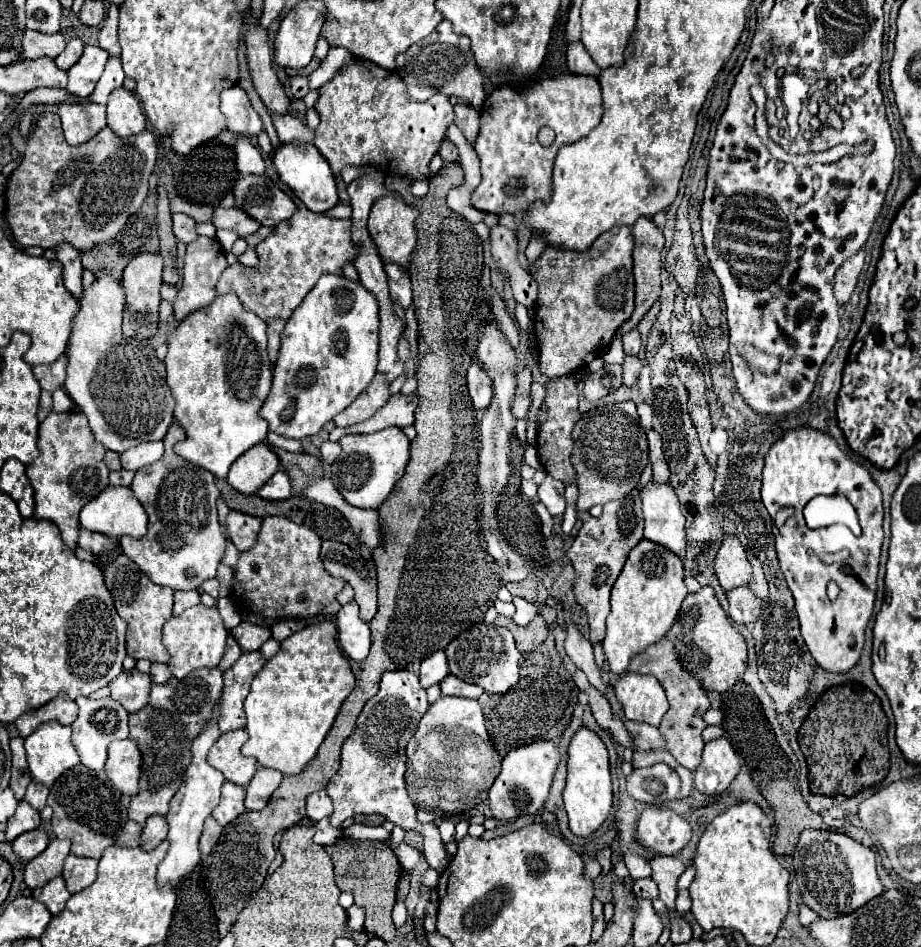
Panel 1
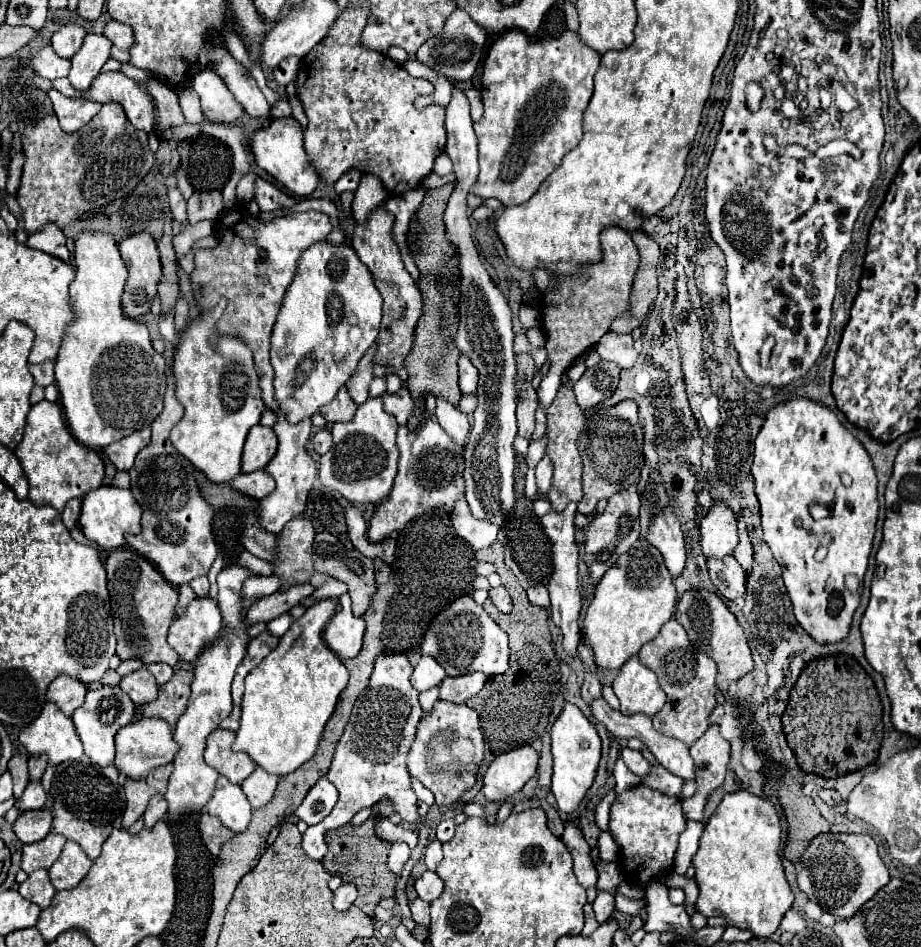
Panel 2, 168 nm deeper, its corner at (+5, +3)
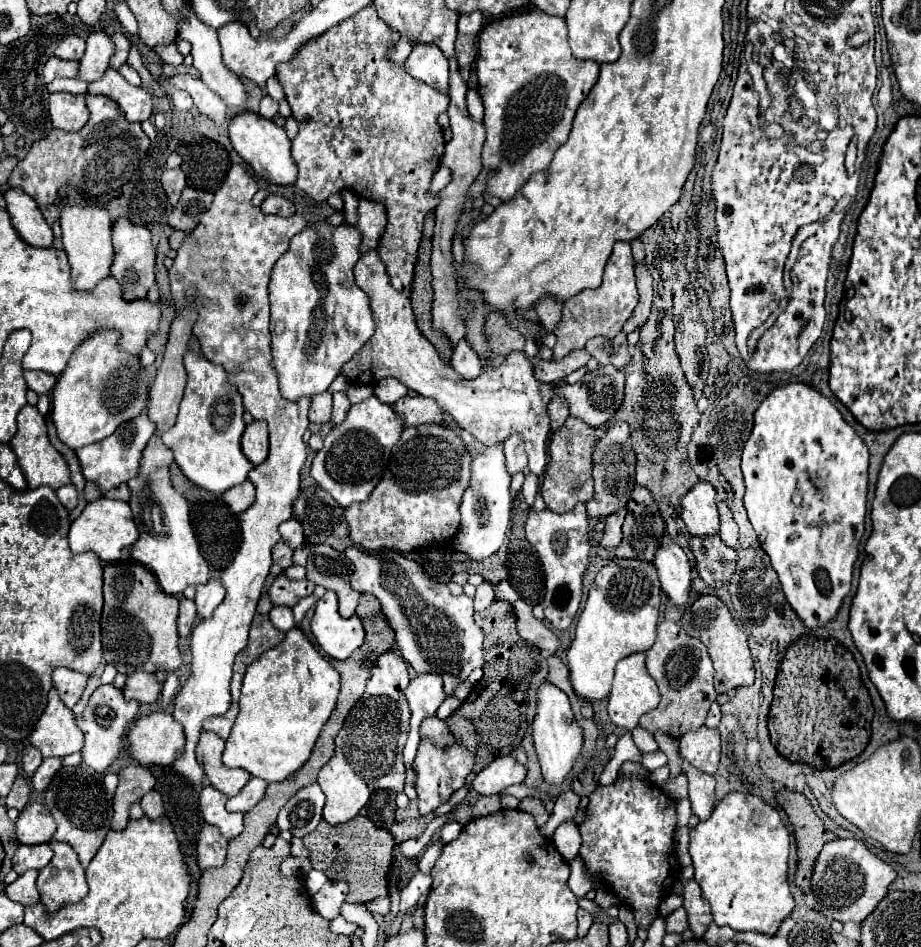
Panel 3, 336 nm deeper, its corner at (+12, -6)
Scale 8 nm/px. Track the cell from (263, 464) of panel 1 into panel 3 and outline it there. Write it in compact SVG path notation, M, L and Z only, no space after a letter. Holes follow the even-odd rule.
M252 422L242 434L242 452L254 464L262 464L268 456L268 428L264 422Z

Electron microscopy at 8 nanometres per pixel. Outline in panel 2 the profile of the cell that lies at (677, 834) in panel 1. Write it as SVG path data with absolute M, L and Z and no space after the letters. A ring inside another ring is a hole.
M635 785L617 795L609 813L609 833L619 845L619 867L627 883L647 887L673 869L677 839L685 829L681 799L667 797L647 785Z

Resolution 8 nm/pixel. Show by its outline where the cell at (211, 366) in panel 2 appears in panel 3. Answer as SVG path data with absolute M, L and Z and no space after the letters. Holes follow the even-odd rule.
M188 350L184 354L184 368L188 372L188 382L178 420L162 434L162 442L172 450L176 464L190 482L208 492L222 494L224 490L242 484L254 468L240 450L240 438L246 426L242 420L242 396L236 386L230 384L226 370L198 352Z

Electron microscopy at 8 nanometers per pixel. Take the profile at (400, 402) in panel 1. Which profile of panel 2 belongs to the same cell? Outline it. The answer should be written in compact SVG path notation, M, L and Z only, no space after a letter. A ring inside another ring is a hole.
M401 387L401 389L399 389L397 393L393 393L393 395L387 395L387 393L381 395L381 399L383 399L385 411L391 413L391 415L395 415L399 425L407 425L409 417L411 417L413 411L415 411L415 401L413 401L413 397L409 395L409 389L407 389L407 387Z

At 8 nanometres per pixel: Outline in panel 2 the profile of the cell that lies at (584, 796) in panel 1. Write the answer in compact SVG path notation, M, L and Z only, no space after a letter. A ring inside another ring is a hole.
M565 701L559 717L551 727L551 753L553 753L553 779L551 791L563 813L571 815L581 805L587 789L595 779L595 771L601 759L601 739L595 725L579 711L577 705Z

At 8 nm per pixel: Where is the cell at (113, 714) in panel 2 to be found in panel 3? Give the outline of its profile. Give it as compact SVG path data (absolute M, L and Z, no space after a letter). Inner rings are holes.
M112 684L100 686L92 696L82 712L82 716L76 718L76 726L84 734L84 748L82 748L82 762L96 772L104 772L124 750L124 738L128 734L130 724L134 722L138 714L138 702L126 702L122 696L122 690L114 688Z

